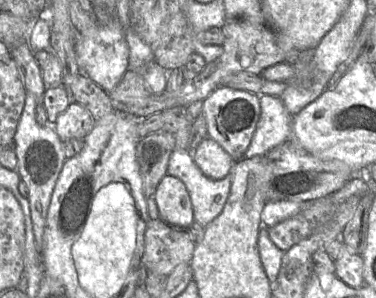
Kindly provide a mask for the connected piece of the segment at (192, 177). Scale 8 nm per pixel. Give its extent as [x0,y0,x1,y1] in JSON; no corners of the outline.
[167,148,231,227]

